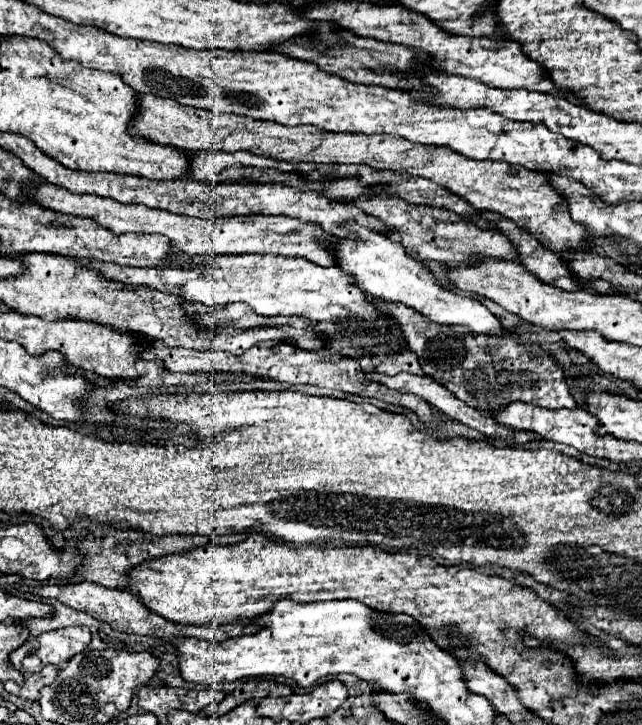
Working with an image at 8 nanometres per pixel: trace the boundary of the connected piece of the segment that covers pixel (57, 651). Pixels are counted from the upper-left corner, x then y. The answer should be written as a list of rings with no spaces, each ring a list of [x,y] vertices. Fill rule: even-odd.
[[[66,627],[56,631],[46,631],[38,637],[30,637],[22,647],[18,647],[10,659],[18,671],[24,675],[38,673],[42,667],[54,663],[58,667],[66,665],[70,657],[82,653],[90,643],[88,627]]]

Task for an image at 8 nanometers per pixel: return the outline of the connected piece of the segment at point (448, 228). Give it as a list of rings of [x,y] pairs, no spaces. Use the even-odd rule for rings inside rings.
[[[372,197],[370,201],[354,201],[354,205],[364,213],[378,217],[386,227],[386,237],[402,243],[406,251],[420,261],[436,259],[446,265],[474,265],[474,261],[480,265],[484,259],[518,261],[518,249],[506,235],[498,231],[482,231],[454,211],[430,205],[410,205],[400,197]]]

